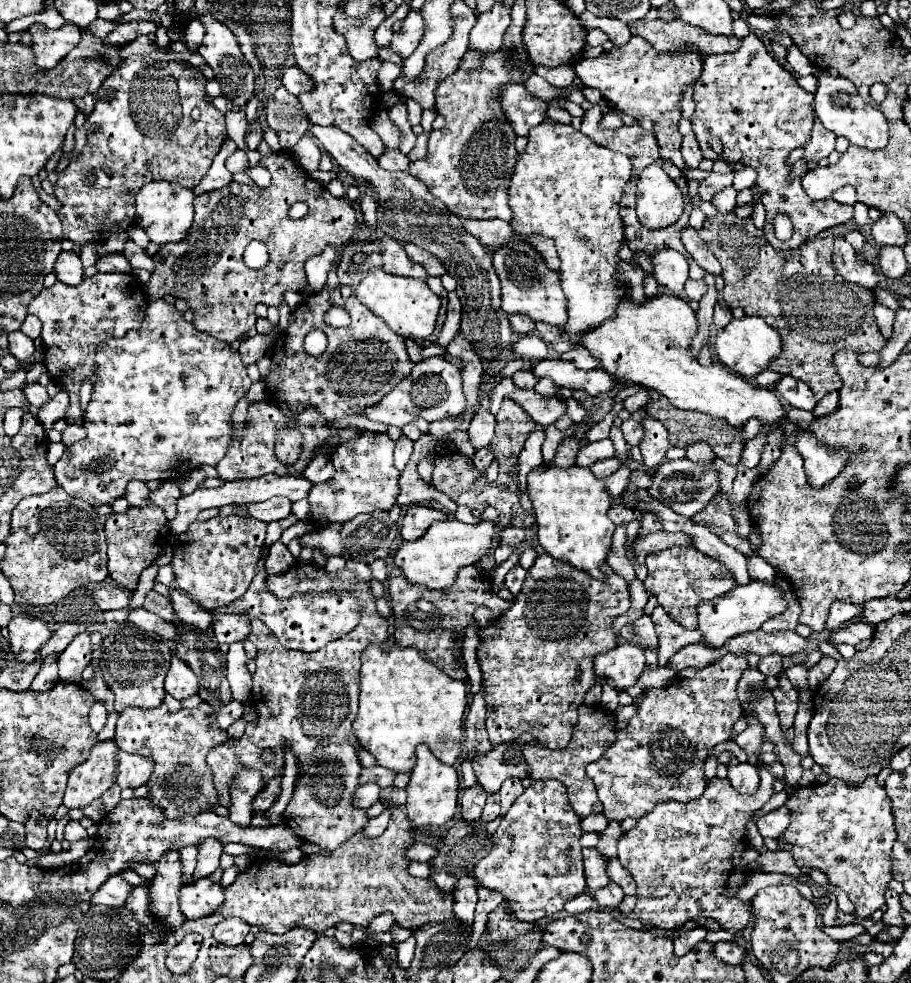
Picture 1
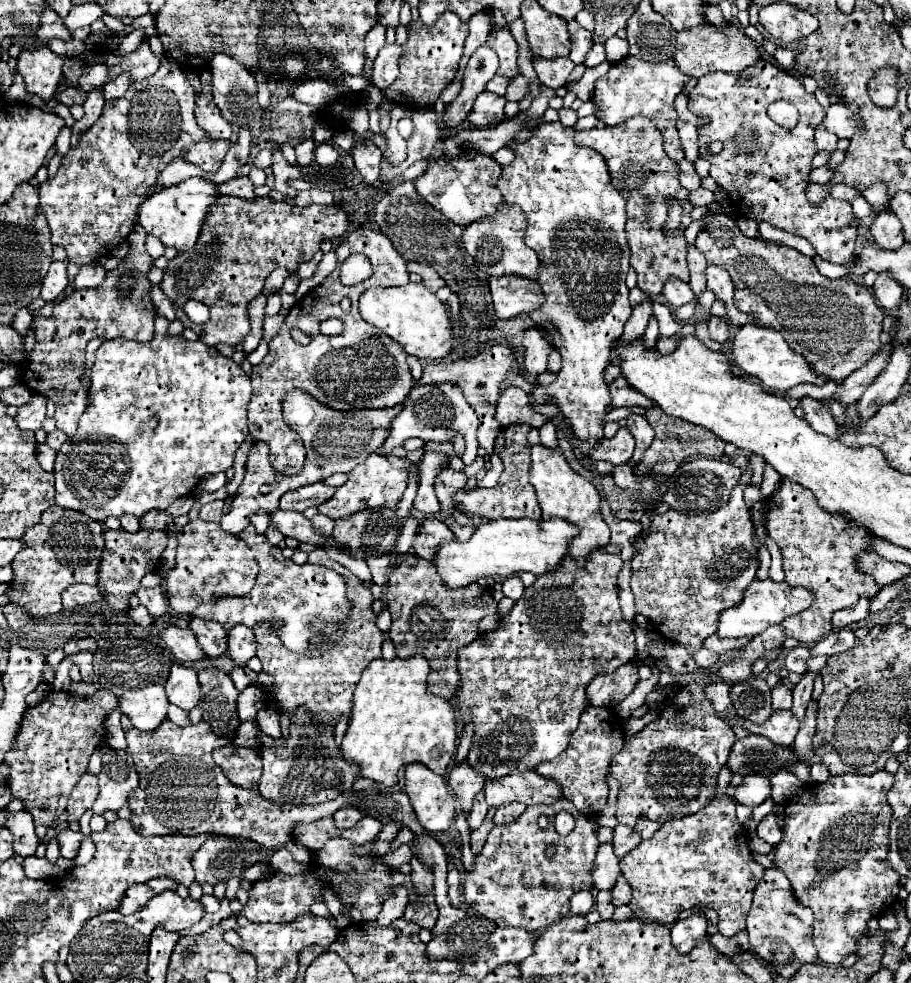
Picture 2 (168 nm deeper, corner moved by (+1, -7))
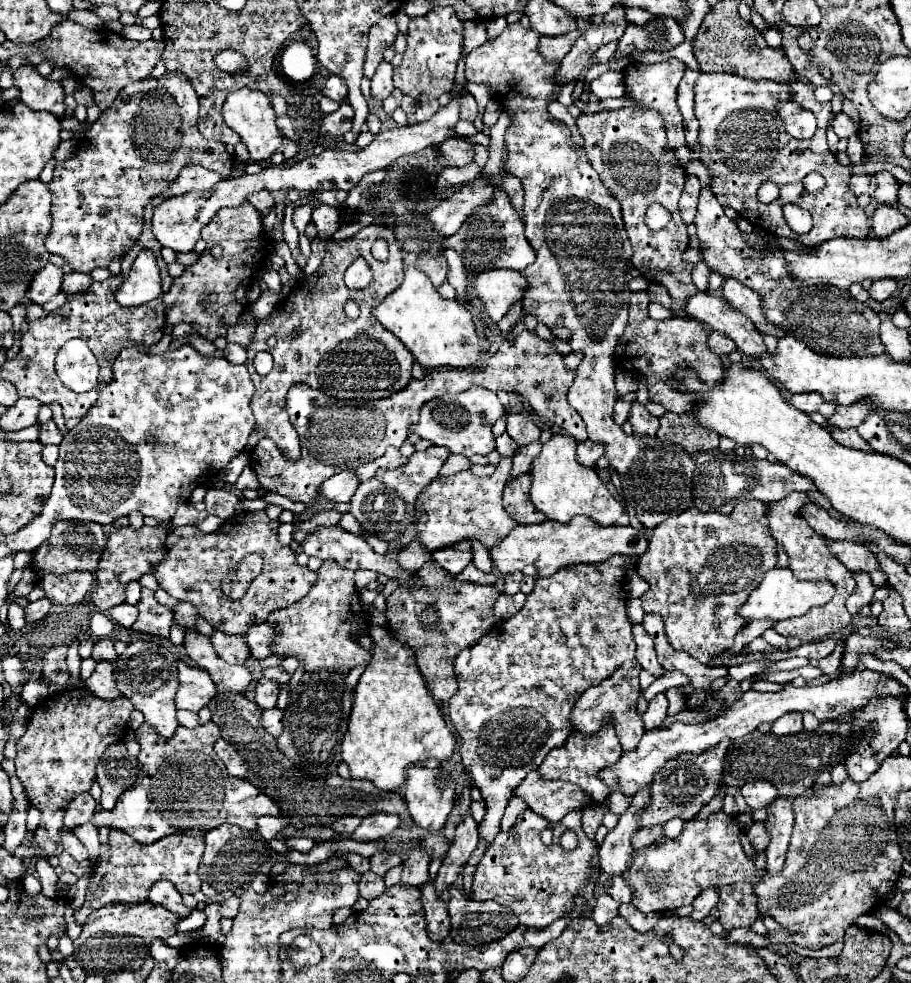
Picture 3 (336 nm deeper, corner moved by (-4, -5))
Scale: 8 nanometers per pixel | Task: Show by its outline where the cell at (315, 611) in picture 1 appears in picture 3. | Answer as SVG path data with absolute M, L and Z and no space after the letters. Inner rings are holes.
M263 510L235 514L221 524L213 534L195 532L189 536L189 526L177 528L167 536L169 556L155 566L153 576L159 586L177 600L191 600L213 628L227 634L245 634L249 626L265 622L267 614L275 608L285 608L301 600L317 582L317 572L307 566L299 566L295 552L289 546L281 546L277 540L277 520L269 520ZM257 553L263 558L263 572L249 584L249 590L241 600L231 600L221 590L223 578L233 574L242 557Z

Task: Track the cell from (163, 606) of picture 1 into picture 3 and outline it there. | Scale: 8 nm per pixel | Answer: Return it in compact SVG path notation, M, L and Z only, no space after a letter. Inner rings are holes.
M121 604L121 606L115 606L109 610L109 616L111 620L115 620L117 624L125 626L125 628L131 628L135 624L135 618L139 616L139 610L135 610L135 606L131 604Z

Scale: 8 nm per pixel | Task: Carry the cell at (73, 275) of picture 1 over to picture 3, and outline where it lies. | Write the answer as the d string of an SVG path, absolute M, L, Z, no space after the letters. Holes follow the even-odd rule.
M47 264L43 270L39 270L39 274L35 274L31 288L27 292L29 300L35 302L35 304L45 304L53 296L57 296L57 292L61 290L63 274L65 272L55 264Z

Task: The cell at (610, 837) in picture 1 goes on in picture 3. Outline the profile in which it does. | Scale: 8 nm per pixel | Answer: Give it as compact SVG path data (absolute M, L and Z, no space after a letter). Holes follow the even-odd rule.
M651 826L651 828L639 828L633 838L631 844L633 848L645 848L655 844L659 838L663 838L663 826Z

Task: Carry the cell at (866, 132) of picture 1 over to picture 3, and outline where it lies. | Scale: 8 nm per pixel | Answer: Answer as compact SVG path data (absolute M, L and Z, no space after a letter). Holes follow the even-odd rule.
M839 112L835 118L833 118L833 130L839 138L851 138L855 132L857 132L857 124L853 118L849 118L847 114Z

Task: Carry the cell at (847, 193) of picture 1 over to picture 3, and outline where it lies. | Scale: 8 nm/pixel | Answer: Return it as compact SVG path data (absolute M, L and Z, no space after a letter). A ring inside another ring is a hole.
M851 176L851 182L849 182L849 190L857 196L861 194L869 194L873 196L875 192L875 178L873 176Z

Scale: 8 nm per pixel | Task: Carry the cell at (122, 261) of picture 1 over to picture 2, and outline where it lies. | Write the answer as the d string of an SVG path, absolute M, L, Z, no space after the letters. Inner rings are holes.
M98 262L88 264L88 266L82 266L78 270L78 274L74 278L74 286L78 290L82 290L82 288L94 288L94 286L98 286L104 280L104 276L106 276L106 270Z

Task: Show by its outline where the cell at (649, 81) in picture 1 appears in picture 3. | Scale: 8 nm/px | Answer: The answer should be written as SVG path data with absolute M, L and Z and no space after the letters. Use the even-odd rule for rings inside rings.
M677 58L663 60L659 64L641 64L641 62L631 62L625 68L625 96L635 100L637 104L645 108L657 110L665 118L665 130L667 130L667 142L673 150L685 146L685 134L683 134L683 120L677 108L677 86L685 74L685 64Z

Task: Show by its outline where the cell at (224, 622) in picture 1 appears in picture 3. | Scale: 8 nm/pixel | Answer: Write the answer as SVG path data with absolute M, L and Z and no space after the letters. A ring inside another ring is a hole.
M257 624L257 626L251 626L245 634L247 638L247 646L251 650L251 656L257 658L257 660L263 660L269 656L269 642L271 642L271 628L265 626L265 624Z

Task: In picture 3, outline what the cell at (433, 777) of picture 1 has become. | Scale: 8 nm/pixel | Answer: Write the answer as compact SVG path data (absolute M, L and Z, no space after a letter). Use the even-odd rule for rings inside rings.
M409 766L403 796L415 824L427 830L443 828L453 808L455 786L455 780L447 778L441 768Z

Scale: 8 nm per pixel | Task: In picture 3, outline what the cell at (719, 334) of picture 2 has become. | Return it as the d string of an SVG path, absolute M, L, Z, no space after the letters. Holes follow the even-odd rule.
M713 330L709 334L709 346L717 356L723 356L723 354L729 354L731 350L735 350L735 342L731 342L731 338L727 338L725 334L719 334L717 330Z

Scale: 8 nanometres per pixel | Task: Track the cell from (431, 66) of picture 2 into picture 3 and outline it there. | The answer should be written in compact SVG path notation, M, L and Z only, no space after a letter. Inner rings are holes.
M433 8L425 16L411 18L407 32L407 48L393 76L395 88L411 96L415 102L437 100L441 94L447 94L455 80L461 46L463 46L463 22L451 8Z

